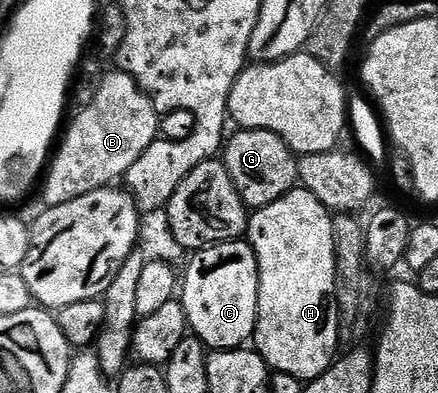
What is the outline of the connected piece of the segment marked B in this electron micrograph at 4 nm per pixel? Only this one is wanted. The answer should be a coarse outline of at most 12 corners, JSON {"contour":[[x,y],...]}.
{"contour":[[111,69],[41,183],[47,207],[122,180],[160,112]]}

